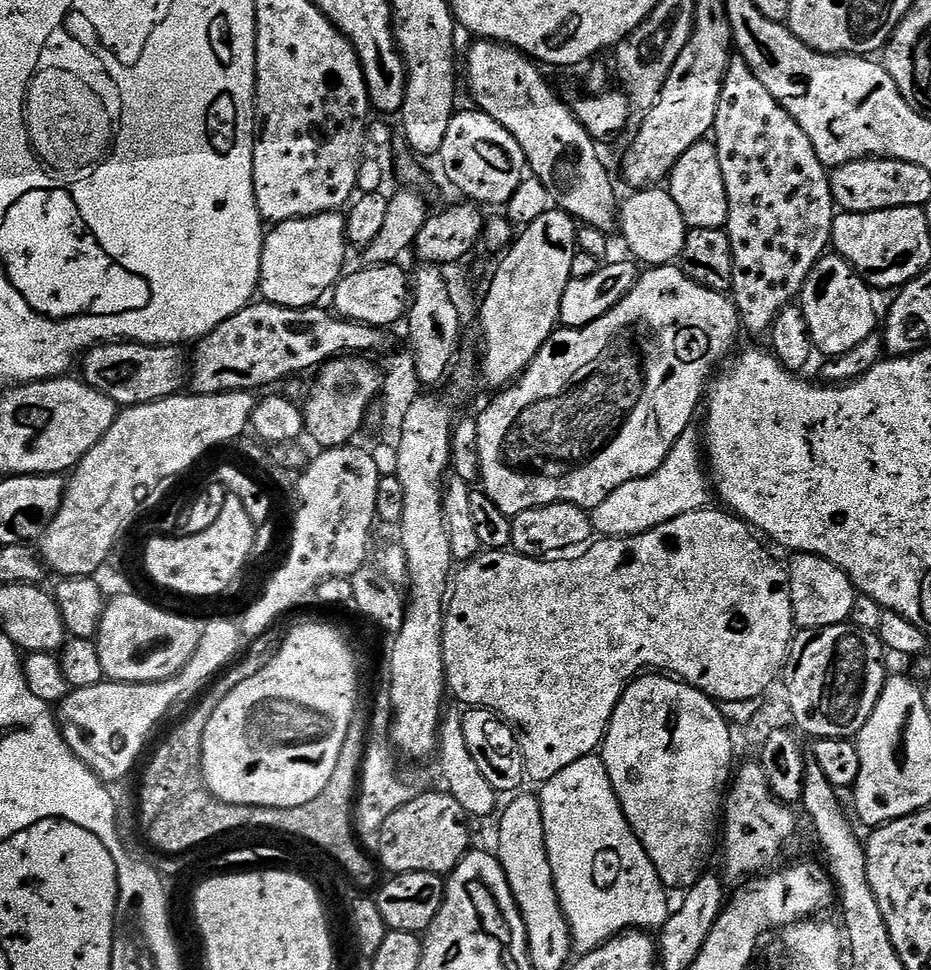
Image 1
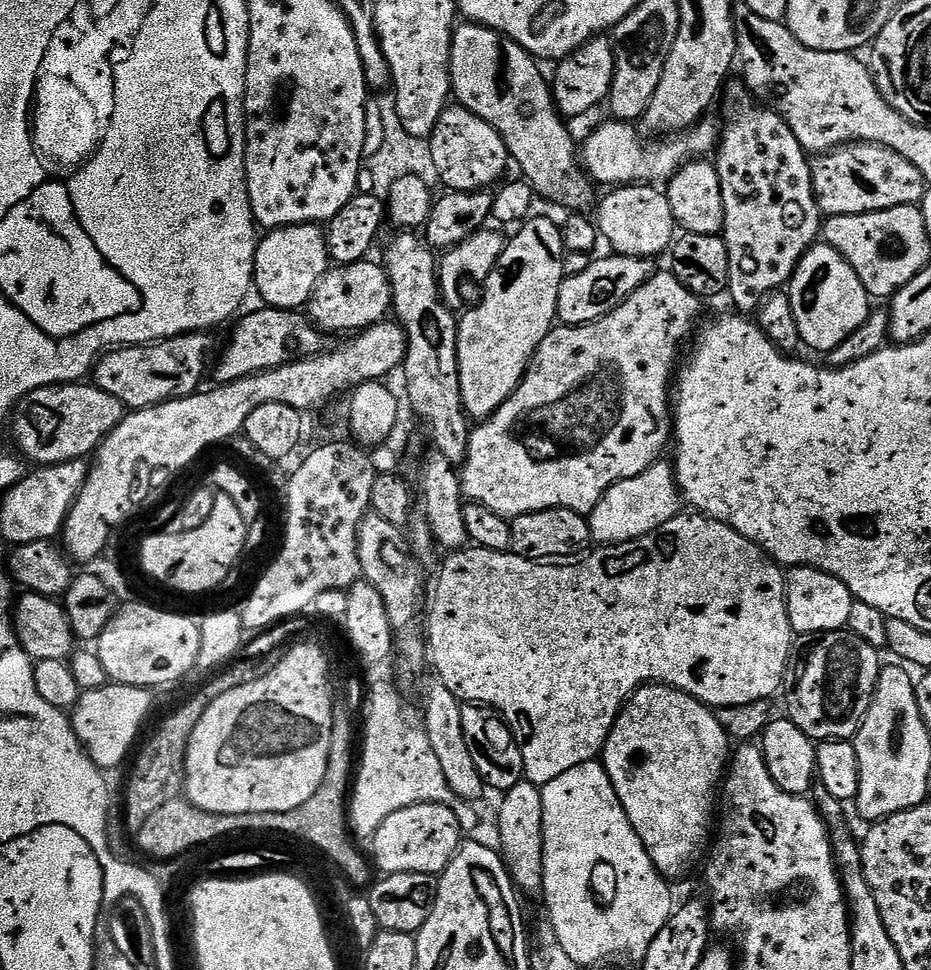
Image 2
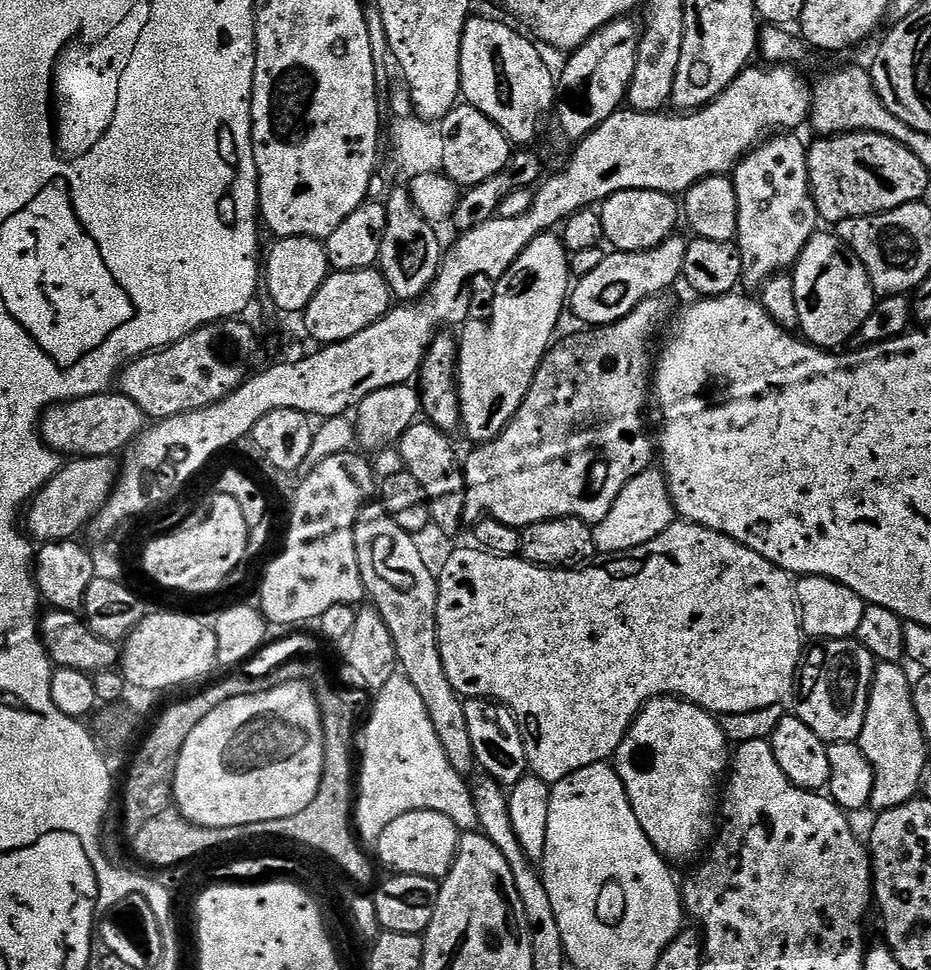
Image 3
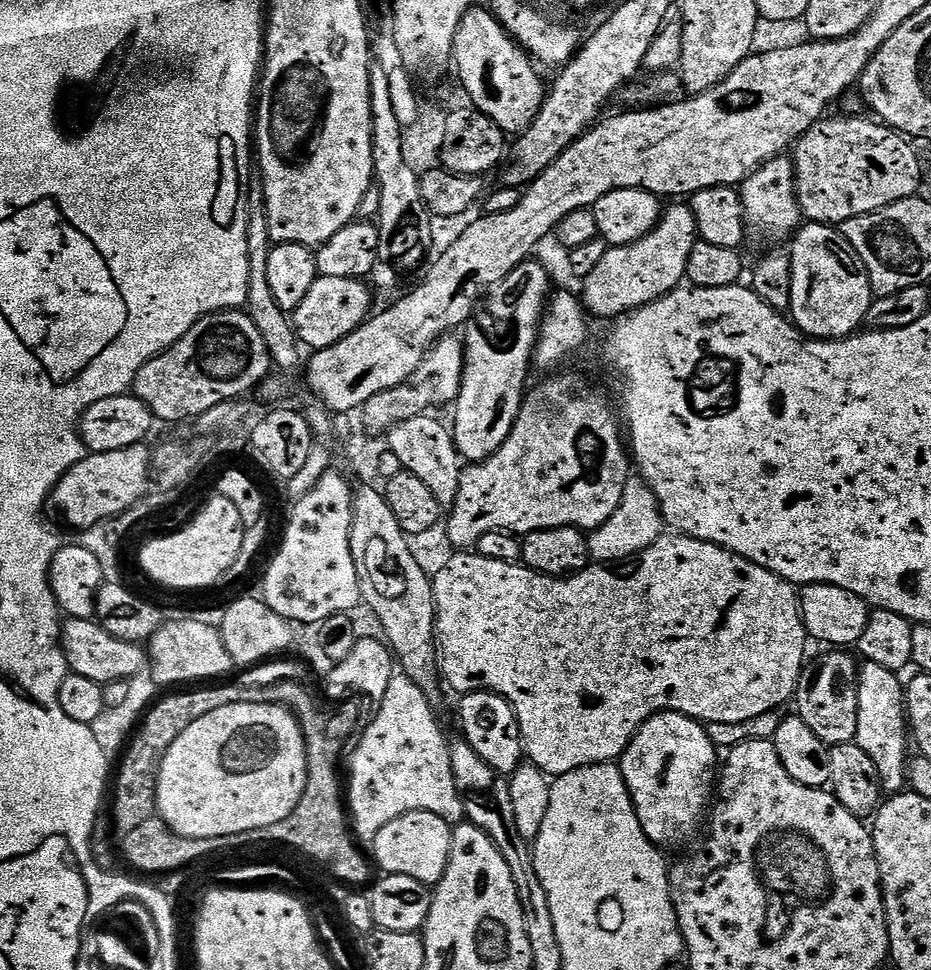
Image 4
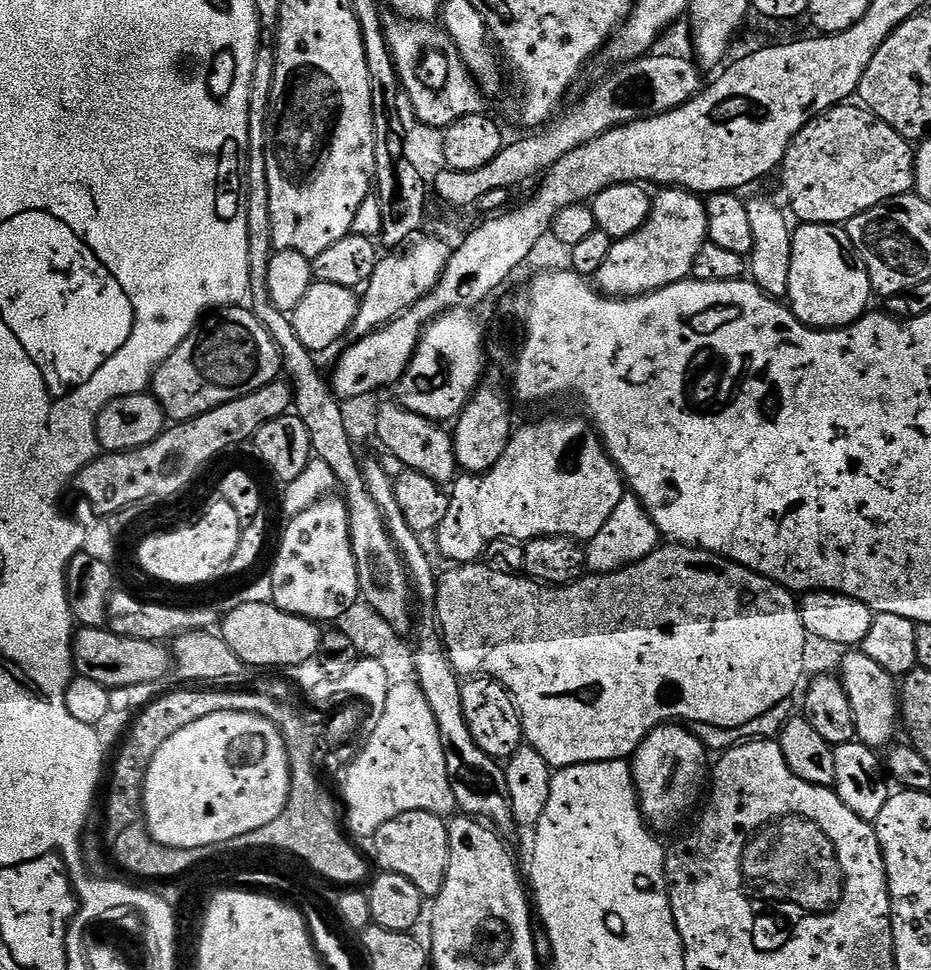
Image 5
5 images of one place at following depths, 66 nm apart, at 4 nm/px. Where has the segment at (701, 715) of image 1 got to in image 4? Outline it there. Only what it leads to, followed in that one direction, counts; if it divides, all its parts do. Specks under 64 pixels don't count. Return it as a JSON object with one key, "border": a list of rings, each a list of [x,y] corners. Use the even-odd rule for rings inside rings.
{"border":[[[660,712],[651,716],[634,734],[630,746],[618,761],[620,773],[628,787],[630,798],[634,802],[634,810],[638,814],[638,822],[642,822],[642,830],[646,838],[661,850],[676,848],[684,844],[700,828],[700,819],[705,819],[714,800],[714,785],[718,780],[716,764],[718,747],[707,734],[701,721],[677,712]]]}

